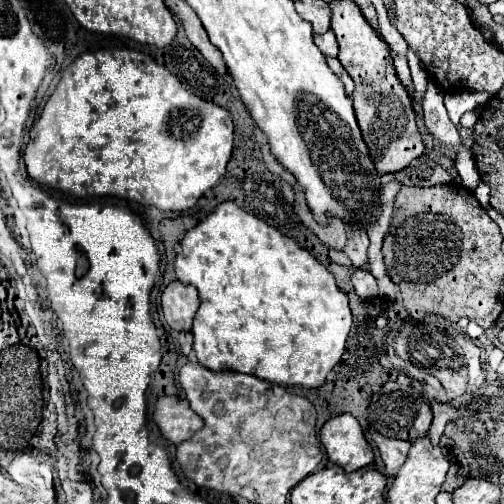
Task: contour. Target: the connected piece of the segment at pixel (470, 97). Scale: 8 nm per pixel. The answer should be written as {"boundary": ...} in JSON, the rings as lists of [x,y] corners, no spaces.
{"boundary":[[[450,91],[444,97],[444,105],[448,109],[450,121],[460,121],[460,117],[466,111],[474,111],[476,107],[484,105],[488,99],[488,93],[476,93],[476,91]]]}

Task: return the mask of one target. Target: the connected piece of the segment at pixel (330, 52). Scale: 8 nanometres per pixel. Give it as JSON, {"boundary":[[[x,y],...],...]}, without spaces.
{"boundary":[[[328,31],[324,35],[314,35],[314,43],[316,43],[316,47],[320,47],[320,51],[326,57],[336,57],[338,55],[338,43],[336,43],[336,37],[334,37],[332,31]]]}

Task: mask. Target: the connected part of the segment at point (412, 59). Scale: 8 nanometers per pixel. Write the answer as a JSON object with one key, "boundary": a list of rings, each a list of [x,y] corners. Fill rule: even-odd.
{"boundary":[[[408,47],[408,53],[406,53],[406,59],[408,59],[408,67],[410,67],[410,73],[412,73],[412,81],[414,81],[414,89],[416,89],[416,97],[418,101],[422,103],[422,97],[424,97],[424,89],[426,89],[426,69],[422,65],[422,61],[418,59],[418,55]]]}

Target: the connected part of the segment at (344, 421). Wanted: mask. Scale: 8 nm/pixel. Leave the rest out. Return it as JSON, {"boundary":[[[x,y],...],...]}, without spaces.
{"boundary":[[[336,415],[328,419],[320,431],[320,441],[332,463],[340,465],[346,473],[358,471],[374,461],[372,447],[368,445],[360,423],[350,415]]]}

